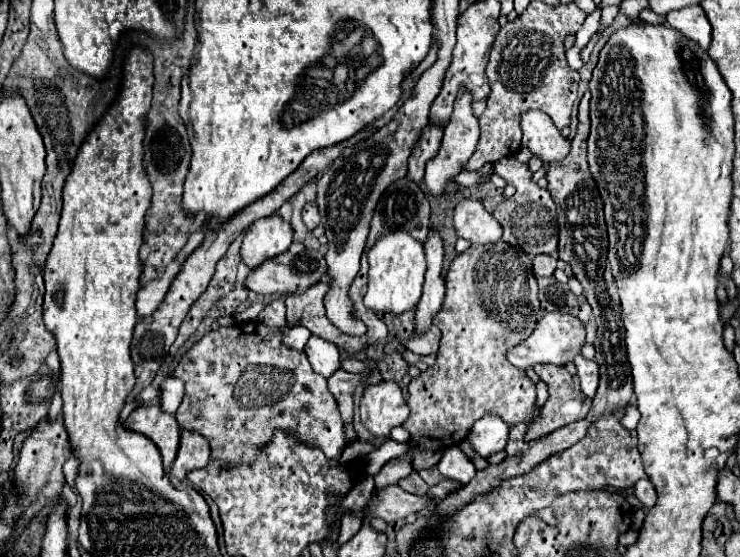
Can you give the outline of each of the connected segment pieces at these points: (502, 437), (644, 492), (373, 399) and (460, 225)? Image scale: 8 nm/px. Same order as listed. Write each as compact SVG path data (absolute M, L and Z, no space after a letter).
M481 417L481 421L477 421L473 425L473 429L467 435L467 441L471 443L471 447L481 455L481 457L489 457L493 453L499 453L505 449L507 445L507 437L509 437L509 427L499 419L499 417Z
M639 479L635 485L633 485L633 497L639 499L639 503L645 507L645 509L651 509L657 501L657 493L651 485L649 479Z
M381 381L365 389L361 399L361 423L375 437L389 437L395 425L409 417L401 387L393 381Z
M461 201L455 207L453 223L457 235L471 243L487 245L501 239L499 221L491 213L487 213L479 201Z

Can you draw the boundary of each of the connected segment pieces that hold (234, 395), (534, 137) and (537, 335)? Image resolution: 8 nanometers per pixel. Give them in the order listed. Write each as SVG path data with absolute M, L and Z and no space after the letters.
M241 323L235 327L219 327L195 343L179 361L175 377L185 383L185 397L177 409L181 429L203 435L211 445L211 459L227 467L253 463L273 439L275 431L295 435L307 447L321 449L327 459L337 459L345 447L343 419L335 395L327 387L325 377L313 373L303 351L289 349L281 343L283 329L271 329L261 323Z
M525 111L521 115L523 147L529 147L533 157L549 167L553 161L561 161L569 153L569 141L561 137L553 121L541 111Z
M545 313L539 319L537 329L533 331L533 335L525 343L521 343L515 349L511 349L507 353L507 357L519 369L529 369L529 367L535 367L537 363L567 365L577 355L581 355L583 345L585 345L585 325L577 317L565 315L565 313Z

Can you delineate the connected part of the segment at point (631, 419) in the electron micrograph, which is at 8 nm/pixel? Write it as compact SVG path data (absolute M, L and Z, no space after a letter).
M629 405L629 407L625 409L625 415L623 415L623 419L621 419L621 425L623 425L625 429L635 429L637 423L639 423L639 409L637 409L635 405Z

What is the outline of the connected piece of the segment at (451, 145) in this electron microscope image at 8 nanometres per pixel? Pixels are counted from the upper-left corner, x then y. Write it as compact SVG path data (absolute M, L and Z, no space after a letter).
M463 89L457 95L453 113L451 113L451 121L445 127L445 135L441 139L441 149L439 149L437 157L433 157L429 161L427 171L425 171L425 187L427 187L427 193L433 199L439 201L447 193L447 187L455 185L455 177L465 169L465 163L469 161L469 157L477 149L477 143L479 143L479 123L477 123L477 117L473 115L473 111L471 111L471 97Z

